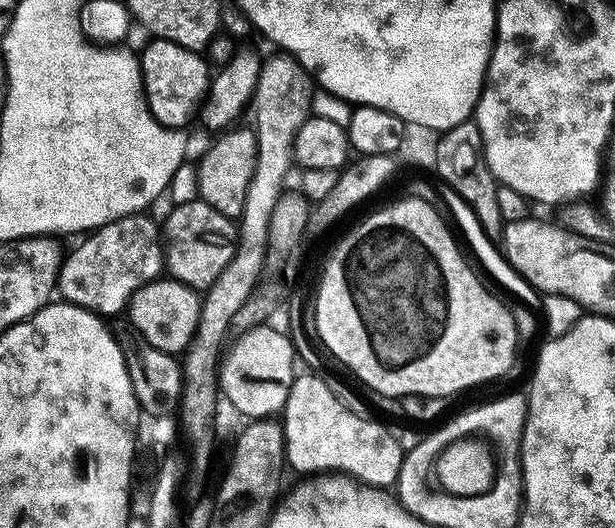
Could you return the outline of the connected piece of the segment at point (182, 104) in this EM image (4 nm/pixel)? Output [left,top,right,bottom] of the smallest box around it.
[139,37,213,127]

